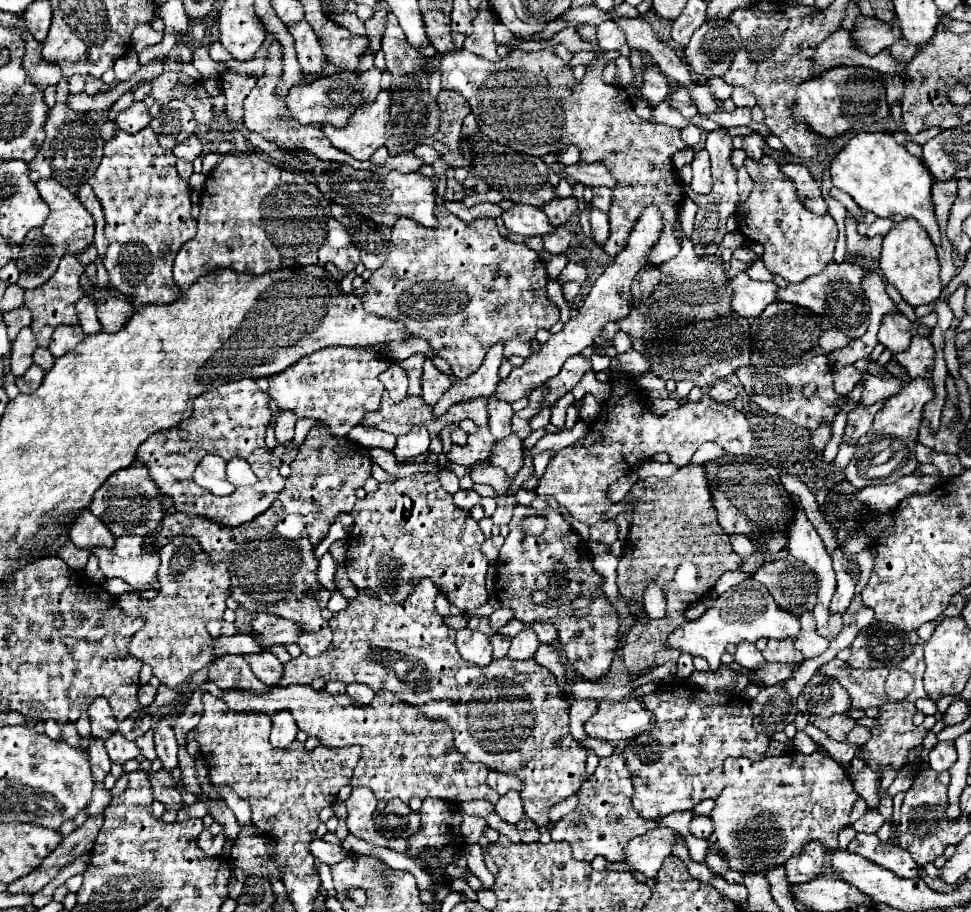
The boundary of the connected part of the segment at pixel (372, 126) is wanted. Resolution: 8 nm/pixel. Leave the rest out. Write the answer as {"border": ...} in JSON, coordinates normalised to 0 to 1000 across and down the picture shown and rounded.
{"border":[[[391,100],[387,111],[369,117],[356,139],[330,137],[342,161],[358,168],[369,177],[381,174],[381,170],[393,161],[395,139],[402,126],[402,100]]]}

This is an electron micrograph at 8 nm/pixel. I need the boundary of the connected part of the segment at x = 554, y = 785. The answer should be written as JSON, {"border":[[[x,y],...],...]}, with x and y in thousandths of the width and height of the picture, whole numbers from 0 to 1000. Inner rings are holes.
{"border":[[[435,635],[435,637],[426,644],[422,657],[420,657],[416,663],[395,663],[395,661],[391,661],[389,657],[385,657],[379,648],[371,648],[369,655],[358,663],[358,670],[356,670],[356,672],[346,672],[346,681],[342,681],[342,685],[346,685],[346,690],[344,690],[344,701],[342,701],[340,709],[338,709],[332,718],[325,718],[325,720],[317,720],[317,718],[311,716],[309,720],[299,723],[299,725],[292,729],[292,742],[290,742],[288,751],[290,751],[290,753],[303,751],[303,749],[315,749],[315,751],[319,751],[319,749],[321,749],[323,745],[327,745],[327,742],[332,742],[332,745],[336,745],[336,747],[338,747],[338,745],[348,745],[348,747],[354,747],[354,749],[367,749],[367,747],[371,747],[371,749],[381,751],[385,758],[391,758],[391,755],[404,758],[410,766],[414,766],[414,771],[422,771],[422,773],[435,775],[435,782],[437,782],[441,788],[459,791],[459,793],[461,793],[461,797],[463,797],[465,804],[468,804],[470,821],[476,823],[476,828],[478,828],[482,834],[488,834],[488,837],[494,834],[494,837],[501,839],[503,843],[511,843],[511,845],[515,845],[515,848],[531,850],[531,852],[540,859],[540,865],[536,867],[536,876],[538,876],[538,880],[540,880],[540,894],[546,896],[554,907],[562,907],[562,905],[566,902],[566,894],[564,894],[564,891],[566,891],[566,885],[571,885],[573,880],[577,880],[577,878],[581,878],[583,874],[591,872],[591,870],[597,865],[597,861],[601,859],[604,821],[601,821],[593,810],[589,810],[589,806],[587,806],[587,802],[585,802],[585,797],[587,797],[587,791],[585,791],[585,777],[587,777],[587,773],[583,771],[581,760],[579,760],[579,755],[575,753],[575,747],[573,747],[573,742],[568,740],[568,736],[562,734],[562,731],[558,731],[558,729],[554,729],[550,723],[527,725],[527,723],[521,723],[521,720],[519,720],[519,723],[507,723],[507,727],[505,727],[503,731],[476,729],[476,720],[474,720],[474,716],[472,716],[472,712],[470,712],[470,705],[468,705],[470,692],[463,690],[463,688],[457,683],[457,679],[451,677],[449,670],[447,670],[447,657],[449,657],[449,652],[451,652],[451,646],[447,644],[447,639],[445,639],[443,635]],[[358,674],[365,677],[363,685],[356,685],[358,681],[354,681]]]}

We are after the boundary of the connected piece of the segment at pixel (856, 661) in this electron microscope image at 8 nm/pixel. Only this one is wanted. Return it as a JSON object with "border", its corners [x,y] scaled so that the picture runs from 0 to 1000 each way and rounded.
{"border":[[[898,681],[894,688],[888,690],[888,694],[877,705],[875,723],[871,725],[877,734],[902,734],[902,731],[923,731],[927,725],[931,725],[939,716],[937,701],[931,692],[925,692],[919,683],[910,681]]]}

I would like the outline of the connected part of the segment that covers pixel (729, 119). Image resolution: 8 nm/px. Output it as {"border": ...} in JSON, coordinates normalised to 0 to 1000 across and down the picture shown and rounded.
{"border":[[[756,120],[754,124],[748,122],[732,124],[728,127],[733,133],[748,139],[762,139],[762,137],[772,137],[774,128],[772,128],[772,120]]]}

